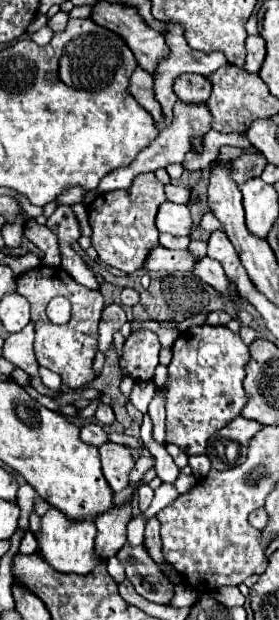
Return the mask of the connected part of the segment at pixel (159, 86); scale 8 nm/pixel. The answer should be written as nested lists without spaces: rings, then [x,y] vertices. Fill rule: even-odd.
[[[163,22],[163,38],[165,38],[165,42],[167,42],[169,54],[159,60],[159,64],[157,64],[157,68],[155,68],[155,74],[153,74],[153,80],[155,80],[155,84],[153,84],[153,86],[155,86],[155,88],[153,88],[155,100],[161,104],[161,110],[163,110],[163,120],[155,124],[159,132],[161,132],[163,128],[167,128],[167,126],[171,124],[171,120],[173,120],[173,104],[167,104],[167,94],[173,94],[173,90],[171,90],[173,80],[175,80],[177,76],[185,74],[185,72],[207,76],[207,74],[215,72],[219,66],[227,64],[227,60],[225,60],[223,54],[219,54],[219,52],[215,52],[215,54],[203,54],[203,52],[193,50],[193,48],[187,44],[185,36],[183,36],[183,26],[177,24],[177,22]]]

